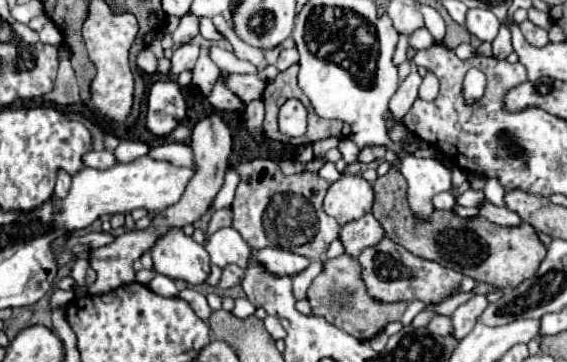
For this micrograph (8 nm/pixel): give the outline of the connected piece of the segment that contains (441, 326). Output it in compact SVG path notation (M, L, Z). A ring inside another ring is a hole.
M432 316L426 328L428 328L432 334L448 336L448 334L450 334L450 318L448 318L448 316Z

